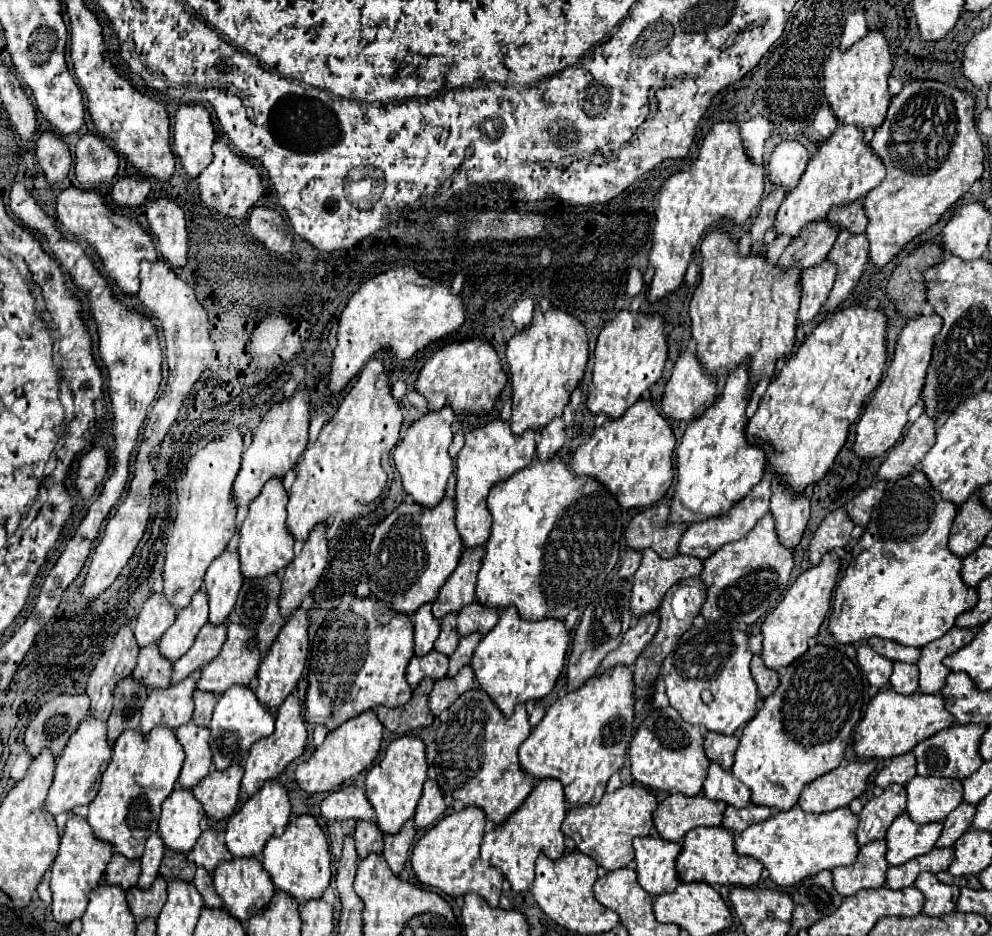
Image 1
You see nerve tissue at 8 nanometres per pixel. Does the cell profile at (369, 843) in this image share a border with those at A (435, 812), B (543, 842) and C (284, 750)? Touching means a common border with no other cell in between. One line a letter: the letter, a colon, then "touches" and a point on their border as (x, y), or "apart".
A: apart
B: apart
C: apart

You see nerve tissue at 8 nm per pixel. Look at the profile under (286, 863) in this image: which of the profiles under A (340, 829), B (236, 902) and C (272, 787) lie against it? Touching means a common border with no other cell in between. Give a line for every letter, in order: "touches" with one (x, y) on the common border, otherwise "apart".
A: touches (329, 846)
B: touches (268, 874)
C: touches (273, 835)

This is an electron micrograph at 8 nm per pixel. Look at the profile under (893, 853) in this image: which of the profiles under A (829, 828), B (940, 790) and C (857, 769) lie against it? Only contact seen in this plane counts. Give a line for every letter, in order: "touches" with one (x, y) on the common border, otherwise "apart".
A: apart
B: touches (921, 823)
C: apart

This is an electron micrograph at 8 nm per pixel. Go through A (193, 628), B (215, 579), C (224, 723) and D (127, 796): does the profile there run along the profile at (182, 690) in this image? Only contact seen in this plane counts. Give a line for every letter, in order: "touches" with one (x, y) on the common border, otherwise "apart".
A: apart
B: apart
C: apart
D: touches (156, 727)

